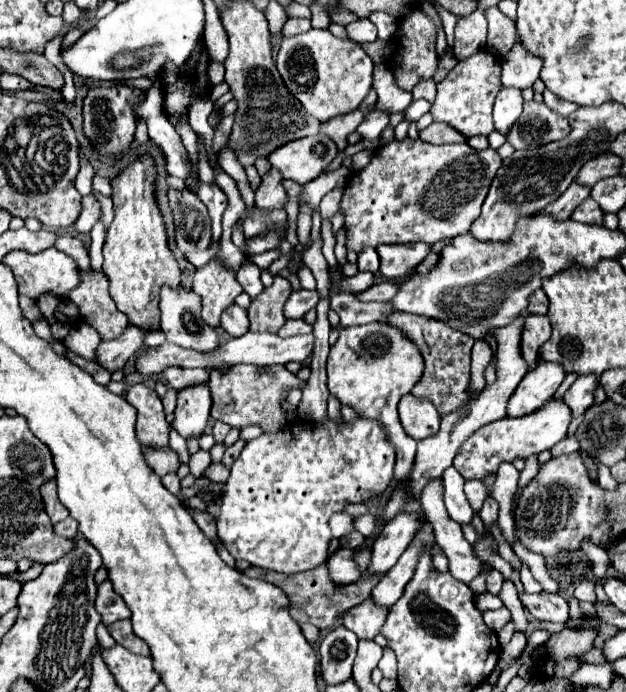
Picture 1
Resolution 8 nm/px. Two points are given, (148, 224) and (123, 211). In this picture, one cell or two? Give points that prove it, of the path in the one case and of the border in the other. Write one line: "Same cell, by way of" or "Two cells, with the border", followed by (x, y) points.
Same cell, by way of (136, 219)

